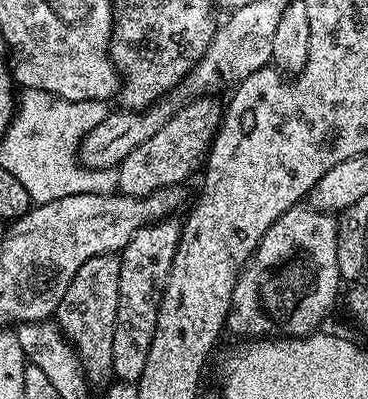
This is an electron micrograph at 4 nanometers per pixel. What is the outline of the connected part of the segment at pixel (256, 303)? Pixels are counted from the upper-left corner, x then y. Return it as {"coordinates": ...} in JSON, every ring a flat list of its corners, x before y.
{"coordinates":[[309,204,292,207,284,216,280,216,264,232,250,261,241,267,234,282,234,291,230,301,230,311,226,317,225,329,230,330,242,340,255,338,304,338,319,329,318,326,330,314,334,301,339,301,338,284,343,281,336,262,336,240,338,219,333,213,316,210]]}

